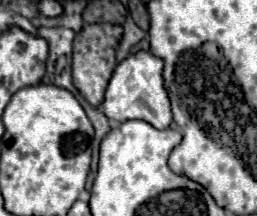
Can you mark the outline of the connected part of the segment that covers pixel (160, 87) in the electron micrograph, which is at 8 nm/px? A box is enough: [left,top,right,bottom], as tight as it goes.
[102,50,172,130]

